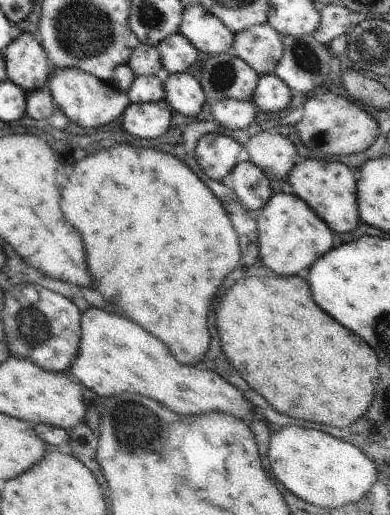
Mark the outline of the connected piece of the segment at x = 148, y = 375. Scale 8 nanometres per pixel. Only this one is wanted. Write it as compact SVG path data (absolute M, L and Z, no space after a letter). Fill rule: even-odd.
M90 307L81 313L81 327L79 350L68 372L84 388L89 388L98 396L107 398L120 392L142 394L158 404L164 404L178 416L228 412L240 420L246 420L253 413L252 404L238 388L210 370L180 366L176 358L170 356L166 344L148 334L136 322Z

